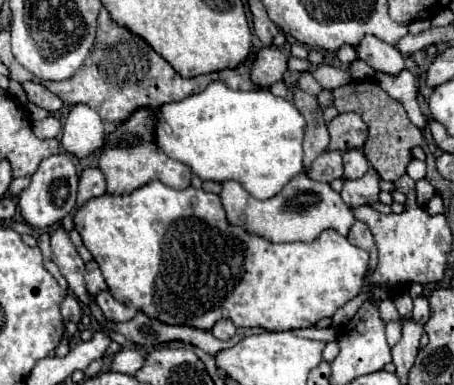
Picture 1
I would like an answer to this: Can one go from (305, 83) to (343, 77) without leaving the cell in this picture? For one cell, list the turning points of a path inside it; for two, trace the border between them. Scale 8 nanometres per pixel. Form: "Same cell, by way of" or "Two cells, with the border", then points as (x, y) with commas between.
Two cells, with the border (311, 70), (313, 72), (314, 79), (316, 79), (316, 81), (320, 84), (320, 87), (322, 87), (323, 90)

